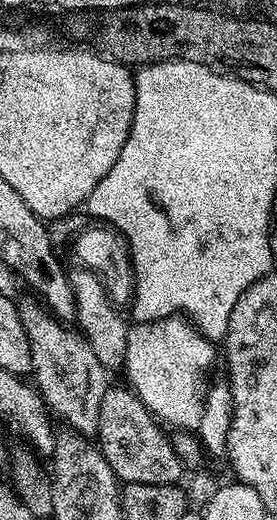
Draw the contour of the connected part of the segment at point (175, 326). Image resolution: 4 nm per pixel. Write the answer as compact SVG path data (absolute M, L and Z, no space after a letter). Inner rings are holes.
M181 315L157 321L133 323L127 332L126 356L122 367L129 387L159 421L186 432L197 431L200 424L206 376L218 356L215 343L205 337Z

